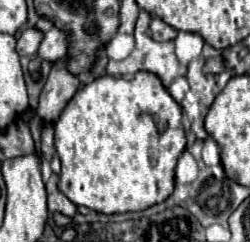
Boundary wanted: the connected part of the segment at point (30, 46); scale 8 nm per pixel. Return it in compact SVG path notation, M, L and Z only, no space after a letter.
M26 29L26 31L22 31L22 35L20 35L18 41L16 41L16 51L18 51L18 55L20 55L20 57L24 57L24 55L32 57L32 55L36 55L36 51L38 51L38 41L42 41L42 33L40 33L40 31L36 31L36 29Z

